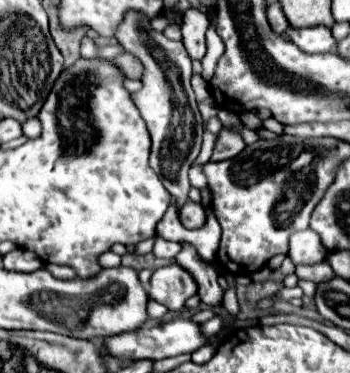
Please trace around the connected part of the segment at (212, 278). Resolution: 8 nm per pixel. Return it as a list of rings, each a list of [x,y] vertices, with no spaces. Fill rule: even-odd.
[[[182,244],[182,246],[184,246],[184,248],[182,248],[182,252],[176,256],[176,262],[194,276],[194,280],[196,280],[196,284],[198,284],[198,296],[200,296],[200,300],[202,300],[206,306],[210,306],[210,308],[220,306],[220,304],[222,304],[224,290],[222,290],[220,284],[218,284],[218,274],[216,274],[216,270],[214,270],[210,264],[206,264],[206,262],[196,254],[194,246],[190,246],[190,244]]]

